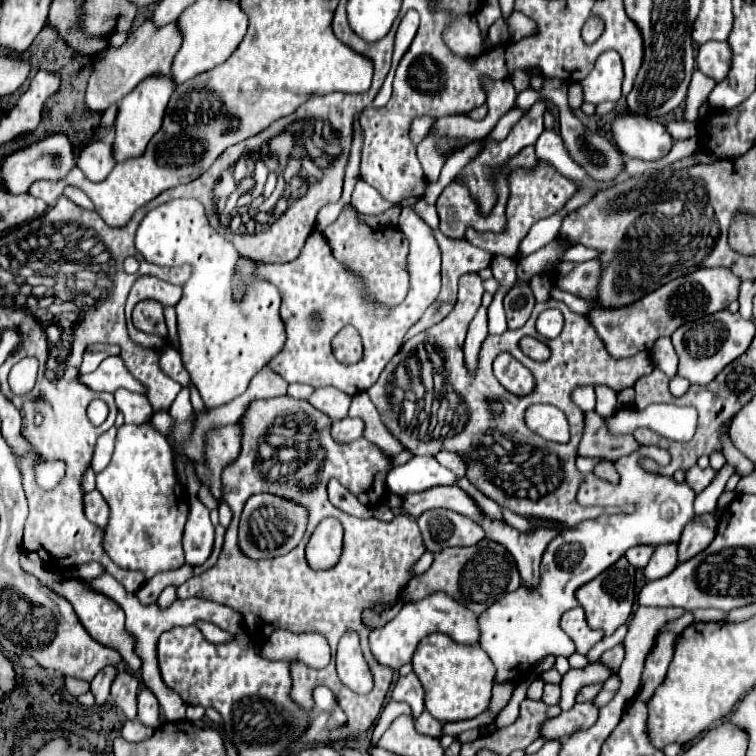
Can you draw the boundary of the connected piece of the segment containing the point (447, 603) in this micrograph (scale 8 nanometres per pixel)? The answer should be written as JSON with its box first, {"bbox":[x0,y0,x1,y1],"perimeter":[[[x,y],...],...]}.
{"bbox":[369,591,479,671],"perimeter":[[[437,591],[419,601],[405,603],[403,609],[389,623],[385,623],[379,629],[373,629],[369,633],[369,649],[379,665],[397,671],[401,665],[411,661],[419,641],[431,633],[445,633],[461,645],[477,645],[479,643],[479,625],[477,625],[475,613],[471,613],[467,607],[459,605],[447,593]]]}

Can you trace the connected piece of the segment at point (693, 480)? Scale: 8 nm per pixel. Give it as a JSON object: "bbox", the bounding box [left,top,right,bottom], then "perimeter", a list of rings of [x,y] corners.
{"bbox":[685,467,717,493],"perimeter":[[[691,467],[691,469],[687,469],[685,471],[685,481],[689,483],[689,487],[695,491],[695,493],[701,493],[711,481],[713,481],[713,477],[717,475],[717,471],[713,471],[711,467],[707,467],[707,469],[701,469],[701,467]]]}

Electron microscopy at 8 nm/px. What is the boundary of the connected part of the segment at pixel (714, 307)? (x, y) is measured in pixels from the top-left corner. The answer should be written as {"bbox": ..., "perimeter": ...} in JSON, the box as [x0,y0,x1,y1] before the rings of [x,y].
{"bbox":[587,267,741,357],"perimeter":[[[725,267],[697,269],[695,273],[669,281],[657,291],[645,295],[641,301],[635,301],[635,305],[613,309],[607,315],[599,309],[593,313],[593,317],[587,319],[597,329],[599,337],[613,357],[633,357],[635,353],[650,350],[661,336],[670,337],[675,329],[679,329],[679,325],[727,309],[727,305],[739,297],[739,285],[741,279]]]}

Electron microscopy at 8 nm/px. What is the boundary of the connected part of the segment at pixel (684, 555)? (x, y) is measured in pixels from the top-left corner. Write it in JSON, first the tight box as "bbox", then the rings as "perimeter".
{"bbox":[679,513,715,563],"perimeter":[[[715,513],[695,515],[683,529],[683,537],[679,539],[679,563],[695,557],[695,553],[701,553],[713,539],[715,539]]]}

